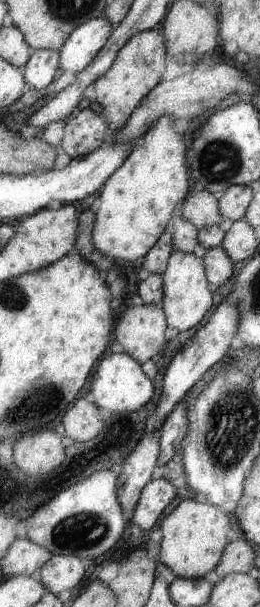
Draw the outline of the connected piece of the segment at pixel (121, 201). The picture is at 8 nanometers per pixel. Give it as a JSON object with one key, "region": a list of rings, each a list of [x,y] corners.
{"region":[[[167,115],[153,121],[100,191],[92,241],[97,250],[115,261],[137,262],[147,256],[166,231],[173,210],[189,194],[185,136],[171,128],[173,121]]]}

